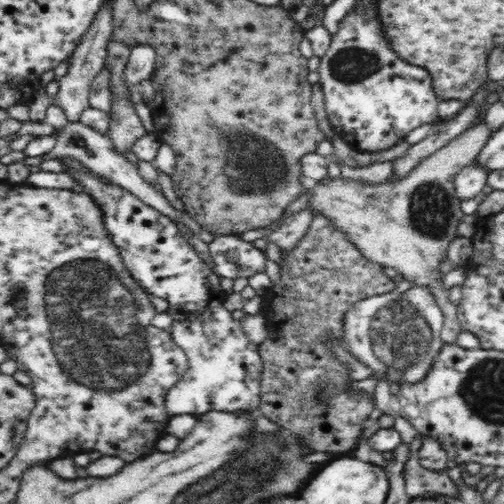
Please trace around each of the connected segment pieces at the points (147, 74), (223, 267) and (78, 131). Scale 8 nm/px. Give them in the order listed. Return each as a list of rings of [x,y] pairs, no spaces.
[[[138,44],[131,49],[130,60],[124,70],[124,83],[128,87],[136,89],[137,85],[144,80],[150,80],[155,70],[157,54],[153,46]]]
[[[219,235],[208,243],[209,267],[222,278],[250,278],[266,272],[266,253],[239,235]]]
[[[77,121],[68,123],[66,128],[64,128],[64,132],[60,136],[57,136],[57,140],[58,142],[56,142],[56,145],[48,154],[40,156],[42,160],[56,160],[56,158],[62,158],[62,156],[70,160],[77,160],[77,162],[83,164],[91,172],[99,176],[105,176],[114,184],[129,190],[142,203],[148,204],[148,207],[154,208],[161,215],[166,215],[170,221],[176,223],[174,220],[180,218],[179,211],[170,205],[170,202],[166,200],[162,191],[154,189],[152,185],[144,181],[138,173],[138,169],[123,154],[120,154],[116,150],[112,140],[107,135],[101,134],[93,130],[90,126],[85,126]]]

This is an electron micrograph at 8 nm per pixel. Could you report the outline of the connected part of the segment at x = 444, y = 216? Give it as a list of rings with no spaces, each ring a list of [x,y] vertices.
[[[478,121],[477,124],[454,138],[452,142],[446,144],[434,154],[426,156],[410,174],[404,178],[390,179],[386,183],[377,185],[364,185],[356,181],[346,180],[342,177],[329,179],[328,177],[322,182],[314,184],[312,188],[306,190],[312,193],[308,209],[316,216],[324,217],[330,223],[334,223],[338,229],[344,231],[353,245],[373,263],[381,264],[388,268],[389,271],[398,279],[406,279],[414,284],[427,288],[436,299],[436,304],[440,306],[443,312],[443,330],[441,339],[447,343],[454,343],[461,331],[461,324],[457,317],[457,306],[448,300],[446,287],[442,283],[442,272],[440,272],[440,262],[446,259],[446,250],[454,238],[458,238],[458,224],[465,216],[461,210],[461,200],[454,188],[455,176],[465,167],[468,166],[476,156],[480,154],[482,148],[488,143],[491,136],[491,130],[486,122]]]

